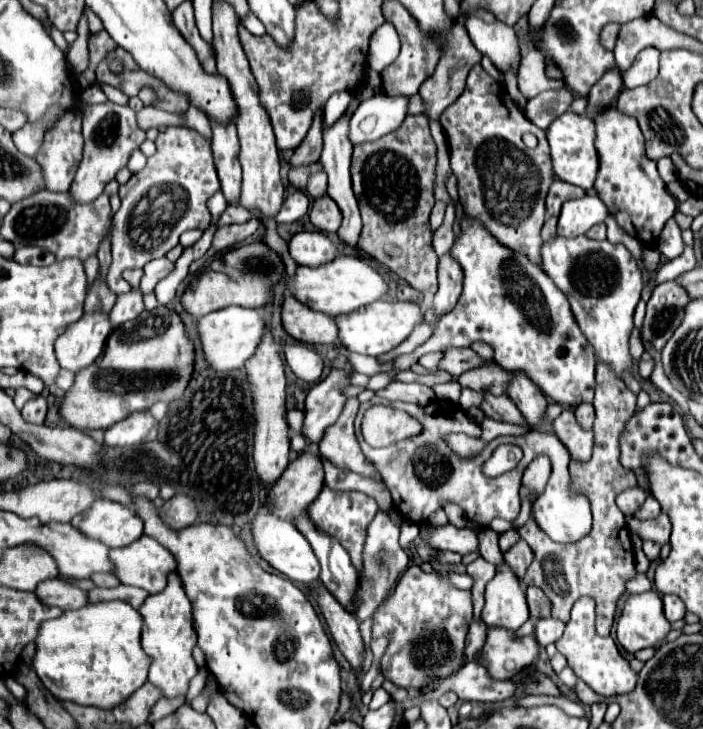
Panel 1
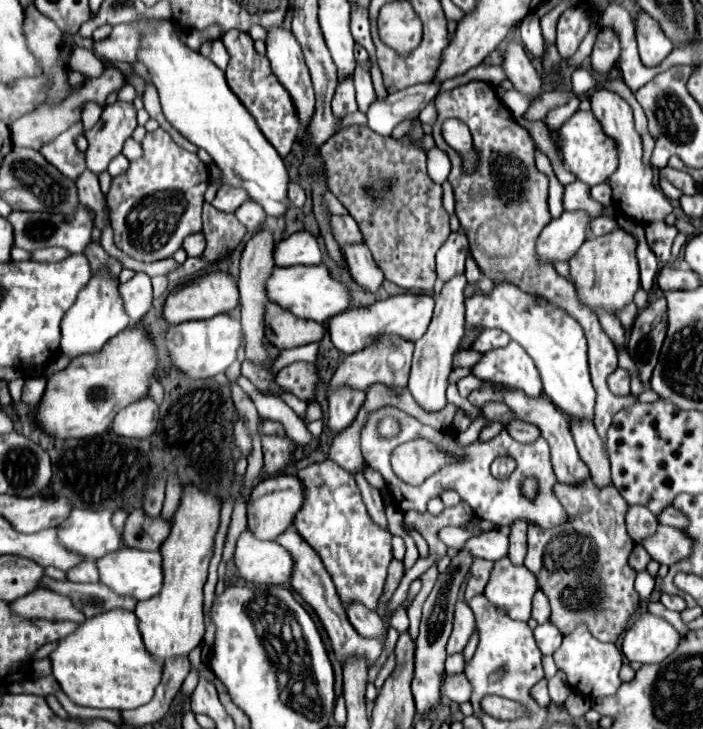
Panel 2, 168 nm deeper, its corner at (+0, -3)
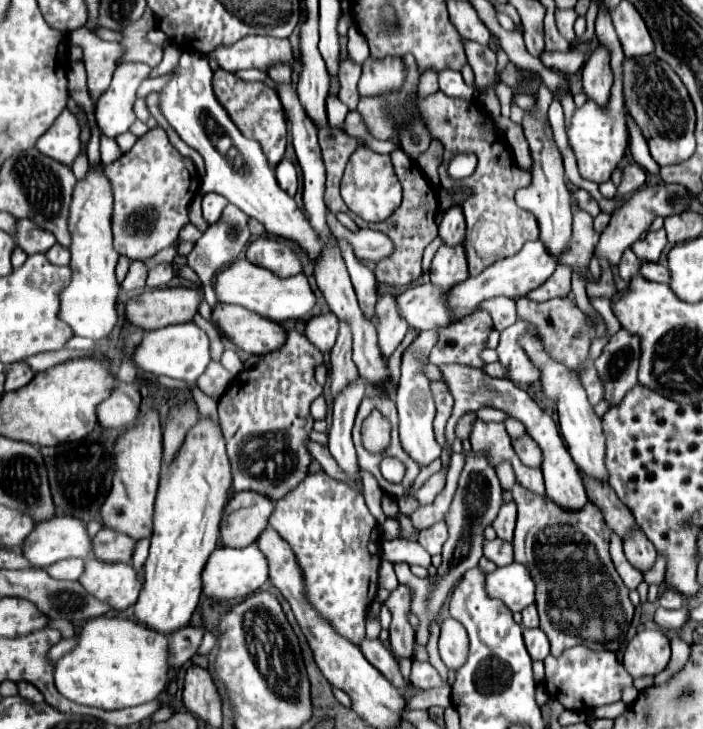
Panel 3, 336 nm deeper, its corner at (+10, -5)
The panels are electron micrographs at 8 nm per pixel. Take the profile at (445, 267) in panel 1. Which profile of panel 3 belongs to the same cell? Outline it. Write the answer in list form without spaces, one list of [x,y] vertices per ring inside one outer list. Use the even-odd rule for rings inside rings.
[[[450,207],[440,221],[442,243],[448,247],[460,245],[464,241],[464,231],[466,231],[466,223],[462,219],[462,211],[458,211],[458,207]]]

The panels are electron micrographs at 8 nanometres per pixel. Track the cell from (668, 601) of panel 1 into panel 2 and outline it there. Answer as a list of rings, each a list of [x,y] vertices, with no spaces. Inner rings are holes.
[[[664,593],[660,601],[664,603],[664,607],[666,607],[666,609],[672,609],[672,611],[678,611],[678,613],[686,609],[686,603],[684,603],[684,599],[682,599],[680,595],[670,595],[670,593]]]

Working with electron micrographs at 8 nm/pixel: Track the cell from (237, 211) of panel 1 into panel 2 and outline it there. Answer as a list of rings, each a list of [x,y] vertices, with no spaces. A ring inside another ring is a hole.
[[[246,201],[244,205],[240,205],[236,209],[236,217],[246,227],[246,231],[250,235],[256,233],[256,231],[260,231],[262,225],[264,225],[264,221],[266,221],[266,213],[262,211],[262,207],[256,205],[256,203],[252,203],[252,201]]]

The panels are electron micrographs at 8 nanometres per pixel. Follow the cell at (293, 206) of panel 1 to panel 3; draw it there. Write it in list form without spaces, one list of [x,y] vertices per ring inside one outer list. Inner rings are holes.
[[[282,159],[276,167],[276,179],[280,189],[284,189],[290,197],[296,195],[296,187],[298,187],[298,177],[296,177],[296,169],[288,159]]]

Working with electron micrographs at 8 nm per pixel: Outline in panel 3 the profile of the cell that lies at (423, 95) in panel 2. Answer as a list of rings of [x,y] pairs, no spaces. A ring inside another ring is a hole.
[[[452,69],[440,71],[438,73],[438,85],[450,97],[458,97],[458,95],[462,95],[466,99],[476,99],[478,97],[478,91],[464,83],[460,71],[452,71]]]

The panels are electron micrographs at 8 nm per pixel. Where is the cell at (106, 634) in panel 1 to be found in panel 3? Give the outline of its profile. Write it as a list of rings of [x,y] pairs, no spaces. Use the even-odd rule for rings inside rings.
[[[94,617],[86,621],[76,637],[76,647],[54,665],[54,683],[58,687],[58,693],[74,703],[98,709],[124,709],[154,701],[168,683],[168,641],[164,635],[152,635],[152,643],[148,639],[150,631],[130,619]]]

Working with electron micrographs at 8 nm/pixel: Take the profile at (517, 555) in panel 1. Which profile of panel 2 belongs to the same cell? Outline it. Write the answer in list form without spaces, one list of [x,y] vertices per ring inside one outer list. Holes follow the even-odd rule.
[[[514,521],[510,525],[510,561],[514,565],[522,565],[526,557],[526,527],[528,521]]]

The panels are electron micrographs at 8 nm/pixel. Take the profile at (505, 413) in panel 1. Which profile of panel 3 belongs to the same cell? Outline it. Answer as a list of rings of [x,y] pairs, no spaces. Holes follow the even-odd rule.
[[[522,435],[518,439],[512,439],[512,447],[516,451],[516,455],[520,457],[520,461],[524,465],[530,465],[530,467],[540,467],[542,463],[542,453],[540,453],[540,447],[538,443],[534,443],[534,439],[530,439],[528,435]]]

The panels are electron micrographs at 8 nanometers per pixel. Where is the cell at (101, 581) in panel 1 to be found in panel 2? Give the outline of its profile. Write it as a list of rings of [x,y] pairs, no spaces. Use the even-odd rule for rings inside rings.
[[[84,561],[84,565],[76,565],[76,569],[66,571],[66,579],[74,583],[96,583],[98,581],[98,569],[96,561]]]

